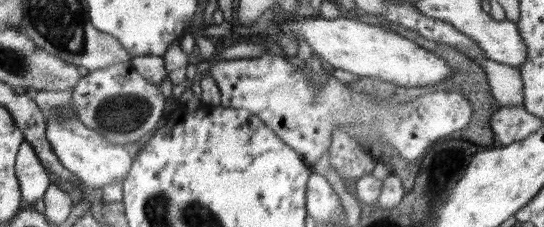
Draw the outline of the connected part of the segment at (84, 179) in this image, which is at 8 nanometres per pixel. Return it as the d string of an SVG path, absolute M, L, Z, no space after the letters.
M62 117L61 119L46 118L45 135L50 142L54 154L72 177L78 177L86 189L102 189L112 183L122 183L130 172L133 158L127 146L112 144L95 130L84 126L78 117Z

